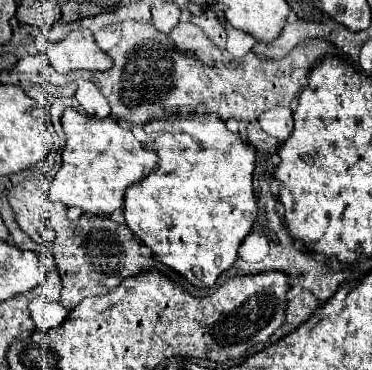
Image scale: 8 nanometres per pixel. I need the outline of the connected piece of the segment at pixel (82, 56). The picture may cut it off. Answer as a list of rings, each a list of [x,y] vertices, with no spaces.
[[[85,27],[71,31],[63,41],[51,43],[47,55],[53,69],[59,73],[67,73],[73,69],[107,71],[113,65],[111,57],[97,47],[91,31]]]

